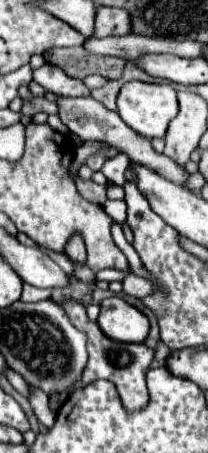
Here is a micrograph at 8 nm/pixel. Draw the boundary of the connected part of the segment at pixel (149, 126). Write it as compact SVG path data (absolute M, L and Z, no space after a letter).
M129 81L121 87L117 97L117 111L121 119L139 135L147 139L165 137L165 131L171 123L171 119L177 115L177 93L167 83L143 83L143 81Z

